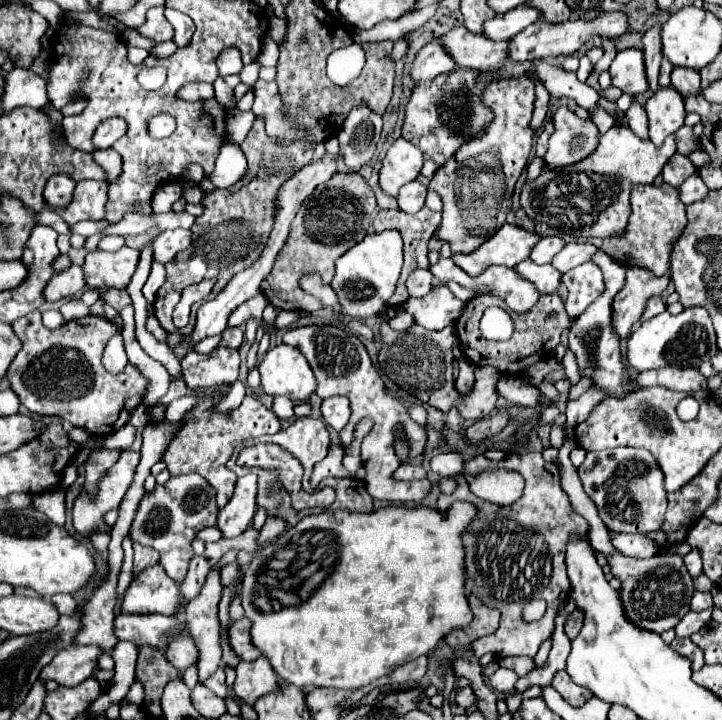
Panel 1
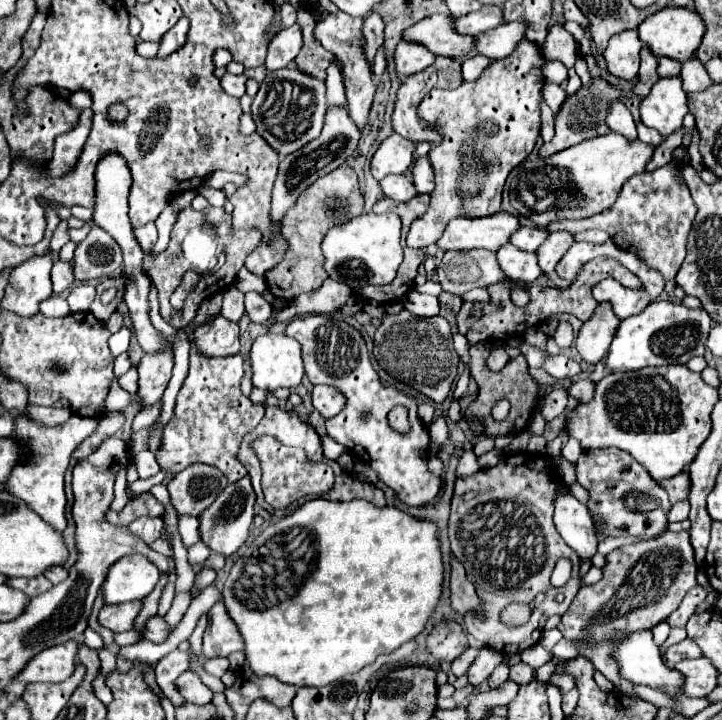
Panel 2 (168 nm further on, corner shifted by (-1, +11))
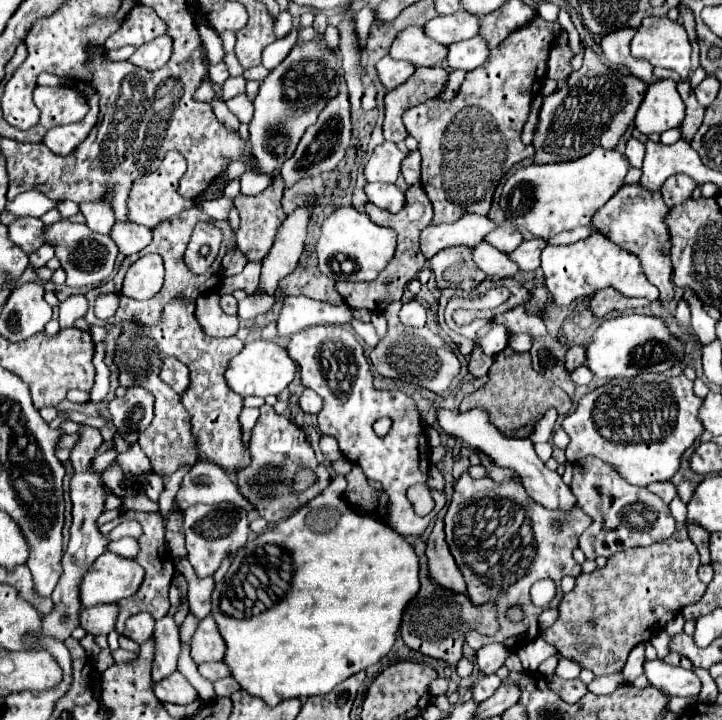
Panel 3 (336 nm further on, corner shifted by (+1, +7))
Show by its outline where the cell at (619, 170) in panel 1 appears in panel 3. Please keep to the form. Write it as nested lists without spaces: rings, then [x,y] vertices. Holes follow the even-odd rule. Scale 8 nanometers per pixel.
[[[594,148],[590,154],[566,164],[530,164],[514,170],[504,182],[500,206],[504,214],[522,230],[550,238],[564,230],[590,224],[594,212],[602,208],[624,184],[630,168],[628,158],[618,150]]]

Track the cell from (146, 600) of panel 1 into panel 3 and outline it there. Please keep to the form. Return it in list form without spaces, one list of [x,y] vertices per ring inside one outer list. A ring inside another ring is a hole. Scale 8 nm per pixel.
[[[106,552],[94,562],[90,572],[86,572],[80,584],[80,600],[88,608],[130,598],[142,586],[142,576],[144,568],[138,566],[134,558]]]

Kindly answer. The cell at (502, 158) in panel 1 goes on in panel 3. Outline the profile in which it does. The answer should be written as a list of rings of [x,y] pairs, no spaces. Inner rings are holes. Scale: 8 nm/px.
[[[538,16],[494,48],[486,64],[468,72],[454,100],[430,98],[404,112],[408,134],[420,142],[422,188],[434,208],[434,226],[456,222],[470,212],[486,216],[500,178],[514,164],[534,156],[534,146],[526,146],[520,136],[530,102],[544,84],[550,42],[558,30],[558,22],[550,24]]]

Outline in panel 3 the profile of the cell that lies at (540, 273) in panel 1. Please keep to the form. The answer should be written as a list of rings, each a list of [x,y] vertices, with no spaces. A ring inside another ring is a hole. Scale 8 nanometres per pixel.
[[[482,242],[474,248],[474,262],[478,264],[480,270],[486,272],[486,276],[496,276],[496,278],[510,278],[520,272],[518,264],[512,264],[512,260],[498,252],[494,246]]]

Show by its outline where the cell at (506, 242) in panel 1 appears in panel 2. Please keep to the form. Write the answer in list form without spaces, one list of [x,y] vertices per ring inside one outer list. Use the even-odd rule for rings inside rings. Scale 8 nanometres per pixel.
[[[496,212],[496,216],[484,218],[454,218],[438,238],[442,250],[468,250],[486,248],[496,250],[508,242],[508,236],[518,228],[518,218],[508,212]]]

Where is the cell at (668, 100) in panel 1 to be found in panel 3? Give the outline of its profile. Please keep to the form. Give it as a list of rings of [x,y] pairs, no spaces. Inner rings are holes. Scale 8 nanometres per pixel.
[[[658,80],[648,86],[644,102],[638,108],[634,126],[642,134],[662,134],[668,128],[680,126],[686,116],[684,100],[676,90],[674,80]]]

